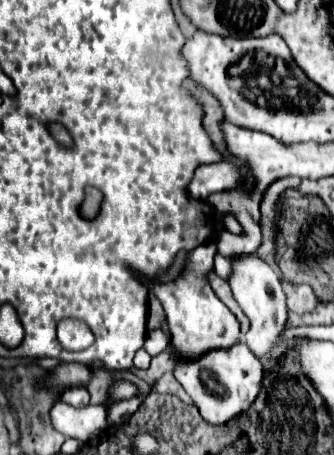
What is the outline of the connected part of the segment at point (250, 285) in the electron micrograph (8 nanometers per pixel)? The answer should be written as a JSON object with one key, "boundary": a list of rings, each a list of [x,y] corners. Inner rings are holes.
{"boundary":[[[258,254],[236,256],[236,260],[230,260],[230,264],[232,264],[232,274],[228,278],[230,288],[234,292],[236,302],[252,322],[246,334],[246,344],[262,360],[264,368],[270,370],[276,362],[280,362],[286,356],[290,346],[290,342],[276,344],[278,334],[284,330],[284,322],[286,322],[286,296],[280,278],[270,264],[264,264],[264,260],[258,258]]]}

